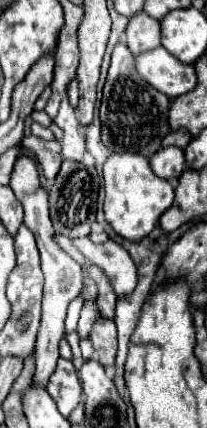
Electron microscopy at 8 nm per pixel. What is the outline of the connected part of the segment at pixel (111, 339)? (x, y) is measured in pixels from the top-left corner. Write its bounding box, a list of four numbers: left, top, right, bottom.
[91,318,117,368]

